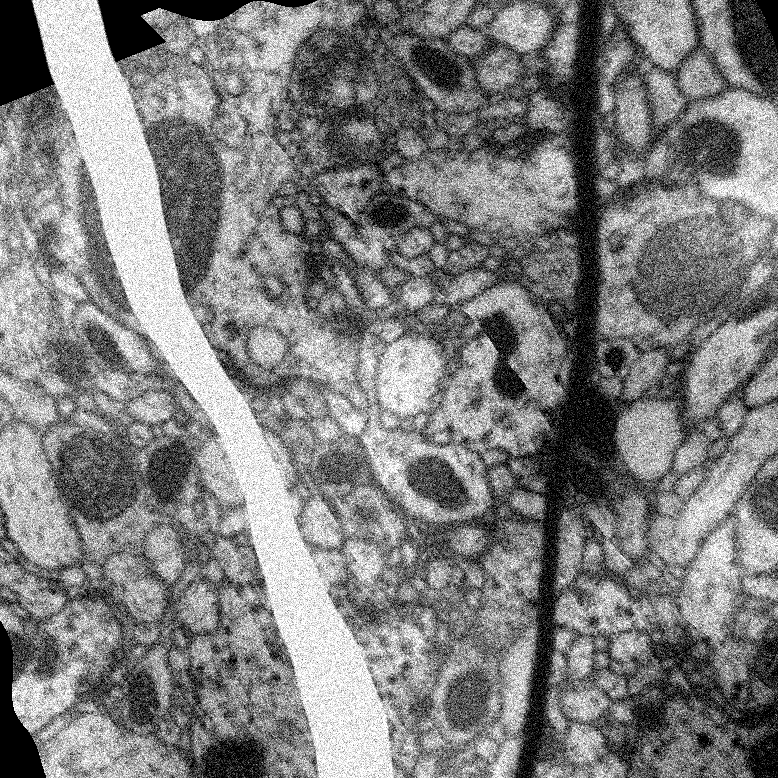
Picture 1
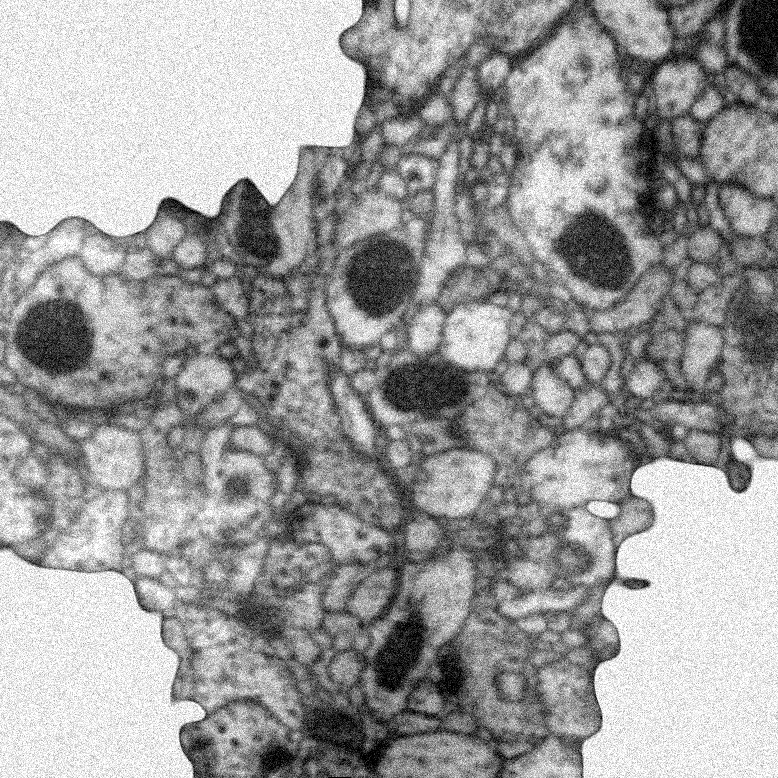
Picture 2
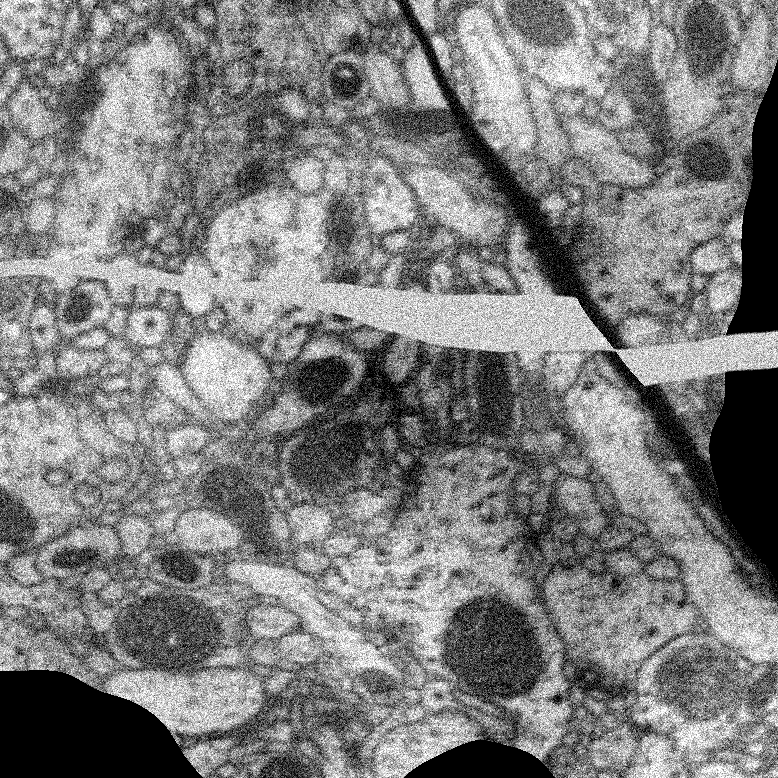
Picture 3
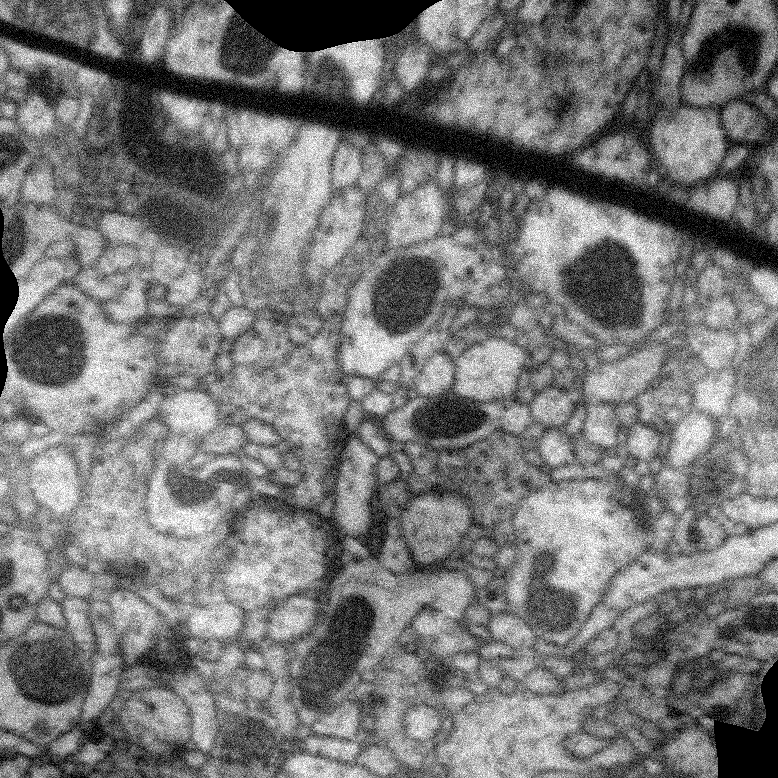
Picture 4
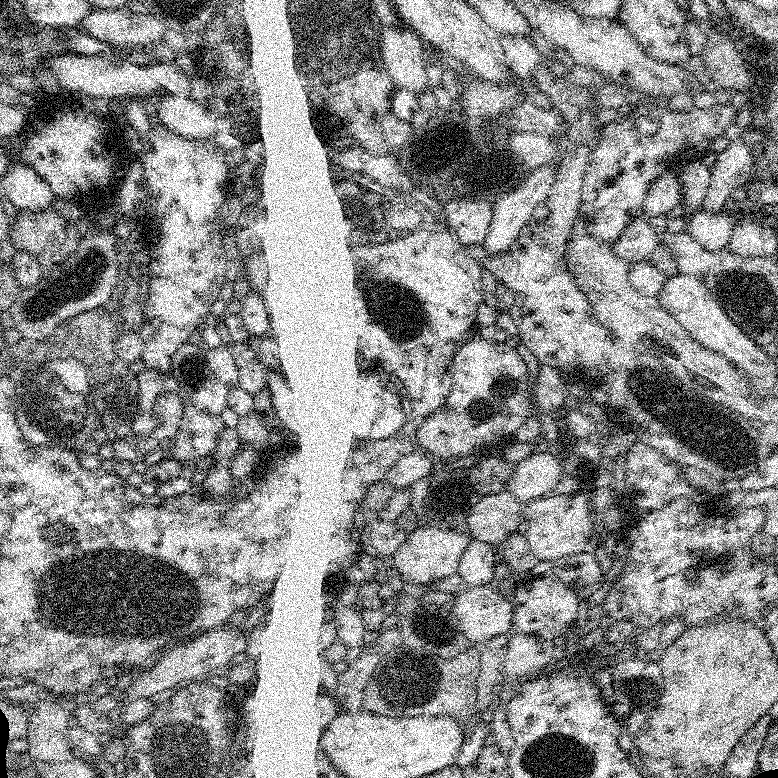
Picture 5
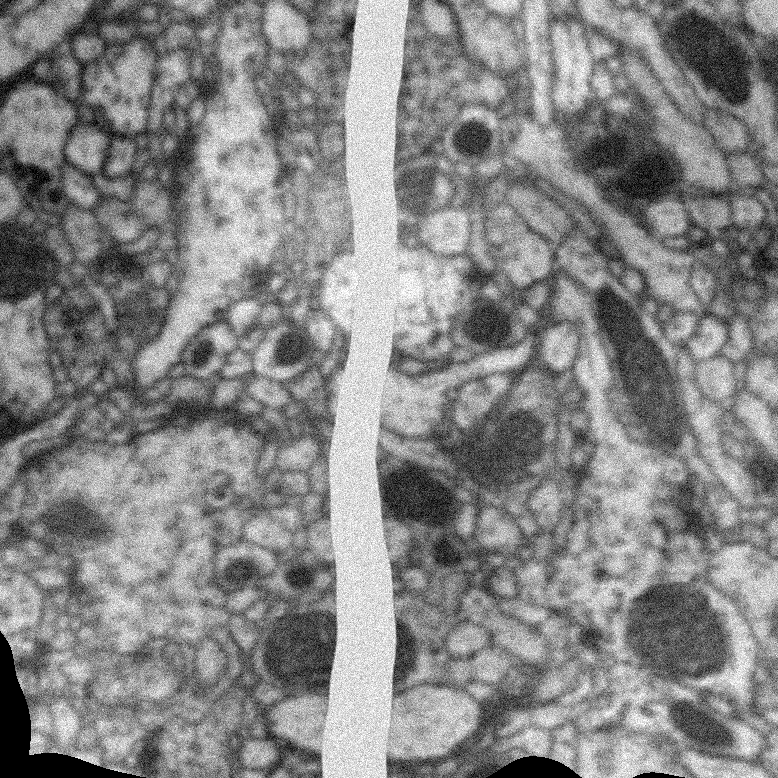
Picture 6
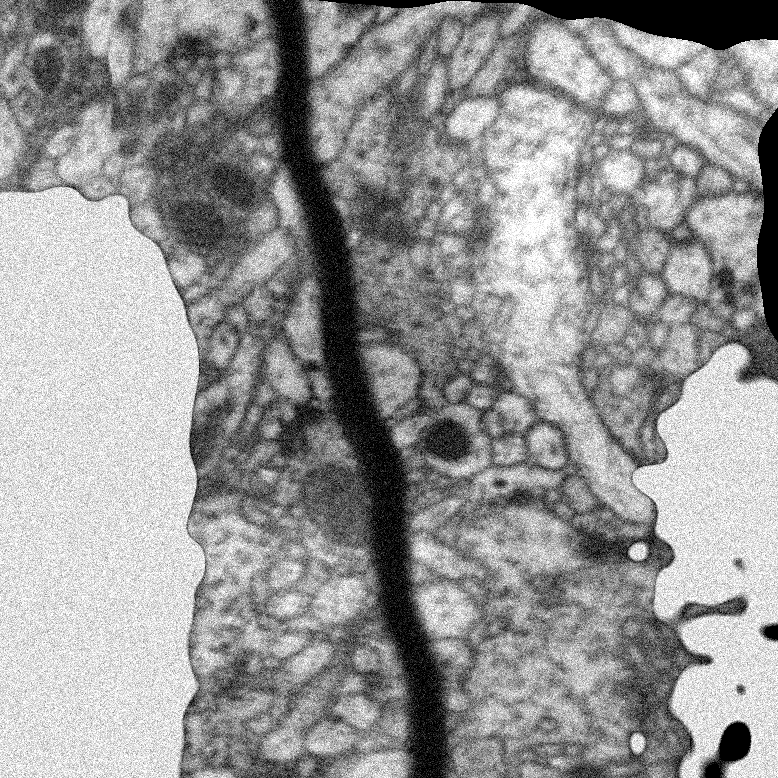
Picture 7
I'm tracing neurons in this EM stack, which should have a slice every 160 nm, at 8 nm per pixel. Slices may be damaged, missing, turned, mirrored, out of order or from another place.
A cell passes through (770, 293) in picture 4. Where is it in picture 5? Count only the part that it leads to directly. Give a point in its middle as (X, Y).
(27, 191)

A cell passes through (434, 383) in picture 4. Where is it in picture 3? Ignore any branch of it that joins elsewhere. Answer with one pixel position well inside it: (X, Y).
(306, 173)

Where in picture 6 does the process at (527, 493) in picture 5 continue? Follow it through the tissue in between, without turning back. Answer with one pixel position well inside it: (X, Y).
(547, 506)

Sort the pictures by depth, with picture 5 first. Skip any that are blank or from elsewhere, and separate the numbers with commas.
5, 1, 3, 6, 7, 2, 4

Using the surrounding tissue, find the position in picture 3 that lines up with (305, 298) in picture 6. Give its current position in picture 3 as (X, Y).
(192, 260)

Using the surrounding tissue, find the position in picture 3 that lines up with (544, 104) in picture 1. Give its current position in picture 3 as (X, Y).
(65, 63)

